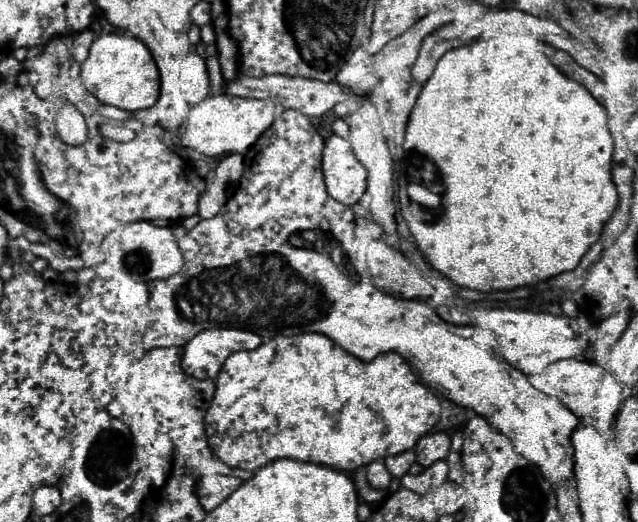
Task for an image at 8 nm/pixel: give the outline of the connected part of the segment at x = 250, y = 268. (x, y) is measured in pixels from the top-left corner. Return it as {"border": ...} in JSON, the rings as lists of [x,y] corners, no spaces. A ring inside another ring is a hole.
{"border":[[[278,108],[276,110],[276,120],[274,120],[272,128],[268,128],[268,132],[264,132],[264,136],[260,136],[260,140],[256,140],[256,144],[252,144],[252,148],[248,148],[248,152],[244,152],[244,174],[240,178],[240,186],[238,186],[236,194],[224,204],[224,208],[222,208],[222,212],[218,216],[214,216],[210,220],[200,220],[192,230],[188,230],[188,234],[184,238],[180,238],[180,250],[182,250],[184,260],[186,260],[186,266],[184,266],[184,272],[180,274],[180,278],[176,274],[176,276],[170,276],[166,280],[152,280],[150,282],[150,302],[148,302],[148,308],[150,308],[150,314],[148,314],[148,336],[150,336],[150,342],[144,348],[148,350],[148,348],[154,348],[154,346],[156,348],[160,348],[160,346],[186,346],[186,342],[194,334],[198,334],[198,332],[202,332],[206,328],[244,328],[244,330],[258,332],[264,342],[272,340],[274,336],[298,336],[298,334],[304,334],[304,332],[322,332],[328,338],[332,338],[336,344],[340,344],[340,348],[344,348],[346,352],[350,352],[352,356],[356,356],[360,360],[372,360],[372,358],[376,358],[376,354],[396,350],[396,352],[400,352],[408,360],[408,364],[412,368],[416,366],[418,374],[428,384],[428,388],[444,394],[446,398],[450,398],[452,402],[456,402],[456,404],[460,404],[464,408],[470,408],[470,410],[486,416],[486,420],[496,430],[500,430],[502,434],[506,434],[512,440],[514,450],[518,454],[526,456],[526,460],[530,460],[532,464],[540,466],[542,474],[550,480],[554,488],[558,488],[561,482],[569,481],[572,477],[572,472],[574,472],[570,434],[578,426],[578,418],[566,406],[562,406],[560,400],[556,400],[554,396],[548,396],[548,394],[542,394],[540,390],[536,390],[528,382],[528,376],[524,372],[512,368],[512,364],[508,364],[494,350],[496,338],[494,338],[494,334],[490,330],[482,330],[476,324],[466,324],[466,326],[450,324],[450,322],[442,320],[436,314],[436,311],[432,310],[424,300],[400,300],[400,298],[394,298],[394,296],[374,288],[370,272],[366,268],[356,268],[354,262],[352,262],[354,258],[348,254],[348,248],[360,246],[360,234],[358,234],[358,226],[354,222],[356,216],[354,216],[350,206],[340,204],[338,200],[328,196],[326,184],[324,184],[324,174],[322,174],[322,168],[320,168],[320,160],[316,158],[316,156],[322,154],[322,148],[324,148],[324,140],[316,132],[316,128],[310,124],[308,116],[304,116],[302,112],[296,112],[292,108]],[[324,218],[326,218],[326,252],[324,252],[324,224],[322,224]]]}

